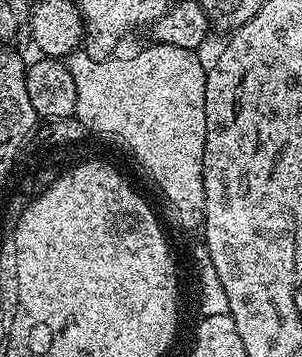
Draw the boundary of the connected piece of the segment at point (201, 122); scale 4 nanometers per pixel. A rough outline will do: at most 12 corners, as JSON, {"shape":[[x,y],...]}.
{"shape":[[197,50],[65,60],[75,117],[128,145],[186,229],[205,222]]}

